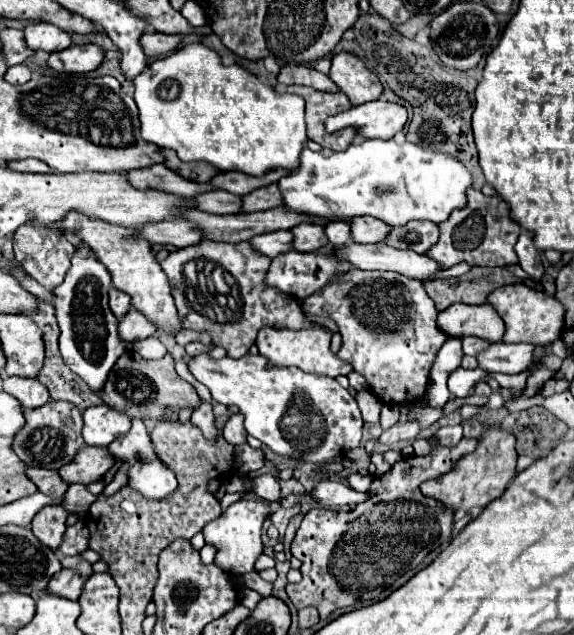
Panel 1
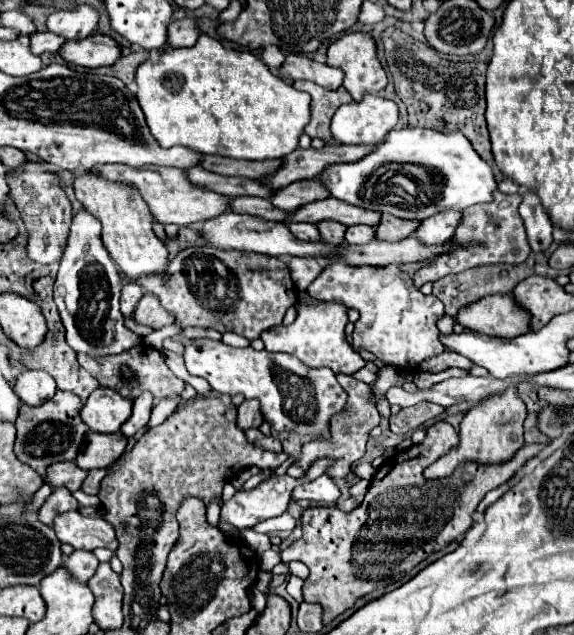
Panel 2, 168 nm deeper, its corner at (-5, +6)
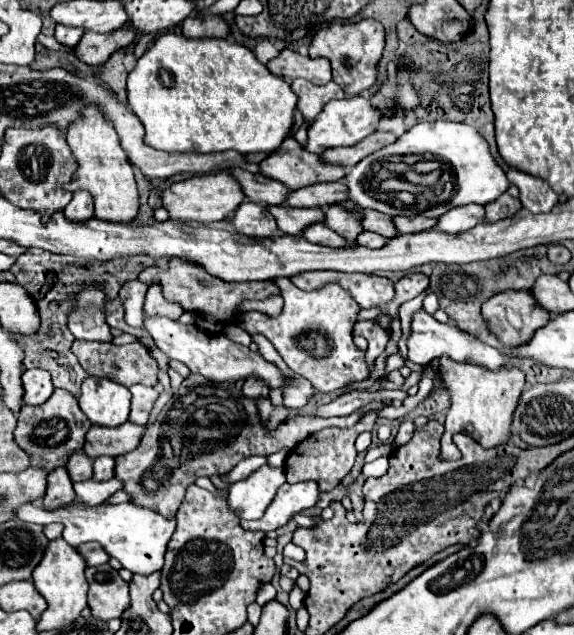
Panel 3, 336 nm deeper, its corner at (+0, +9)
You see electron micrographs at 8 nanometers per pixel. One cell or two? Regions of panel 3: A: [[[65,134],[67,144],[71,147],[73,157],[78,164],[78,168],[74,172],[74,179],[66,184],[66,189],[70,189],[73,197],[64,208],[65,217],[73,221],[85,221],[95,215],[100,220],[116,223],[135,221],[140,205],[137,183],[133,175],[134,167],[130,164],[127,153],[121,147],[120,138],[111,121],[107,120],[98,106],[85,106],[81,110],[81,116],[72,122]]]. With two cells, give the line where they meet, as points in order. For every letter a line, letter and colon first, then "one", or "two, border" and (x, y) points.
A: two, border (73, 193), (80, 188), (85, 189), (92, 196), (94, 214)

